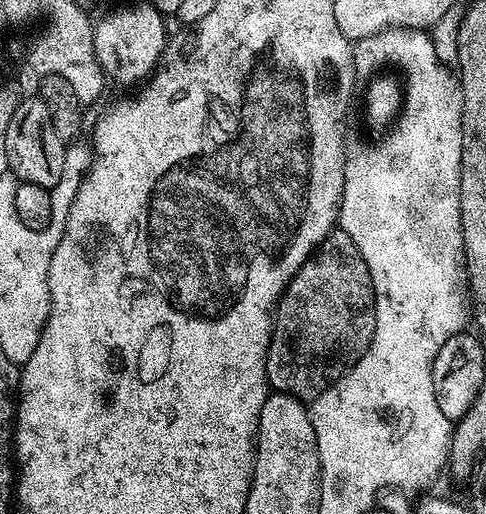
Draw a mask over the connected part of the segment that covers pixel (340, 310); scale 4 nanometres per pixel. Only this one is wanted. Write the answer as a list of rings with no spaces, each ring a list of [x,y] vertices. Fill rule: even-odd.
[[[332,229],[323,242],[315,248],[315,251],[307,258],[297,269],[297,273],[289,281],[289,285],[284,289],[283,294],[279,296],[279,302],[273,312],[273,326],[271,328],[271,344],[267,350],[267,386],[272,392],[289,395],[300,401],[314,401],[318,395],[325,393],[331,386],[339,382],[342,375],[354,367],[356,361],[366,353],[369,345],[373,341],[373,333],[375,332],[375,290],[373,289],[373,281],[369,277],[369,269],[365,265],[365,261],[361,257],[361,253],[357,249],[357,245],[353,245],[353,237],[349,237],[349,233],[345,233],[342,229]]]

